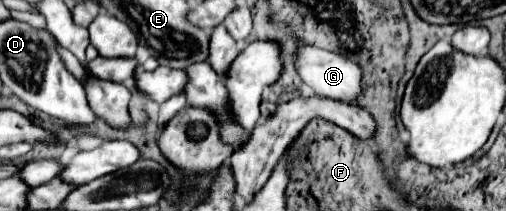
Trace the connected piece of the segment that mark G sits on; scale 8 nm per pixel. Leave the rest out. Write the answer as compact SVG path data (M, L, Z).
M304 44L300 46L300 52L298 52L298 70L300 70L302 82L312 86L316 90L316 96L320 98L356 104L358 98L362 96L362 68L342 54Z

